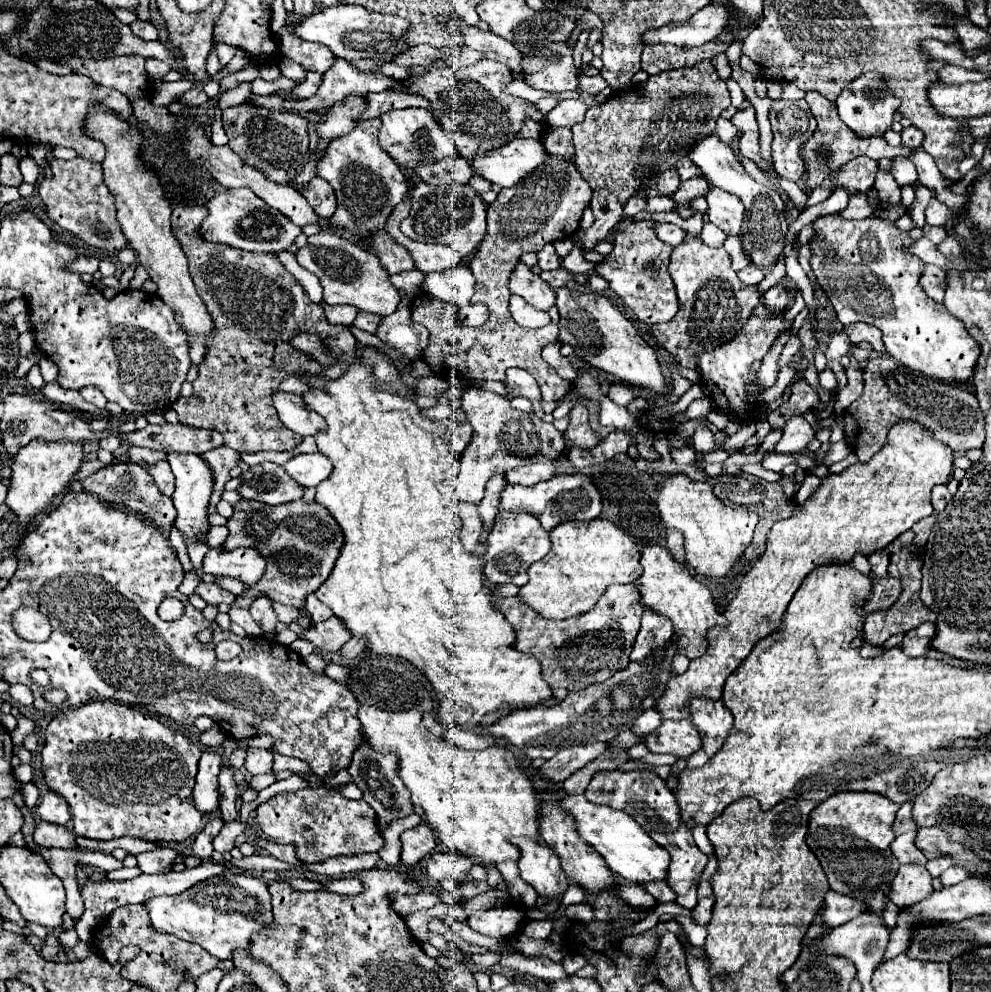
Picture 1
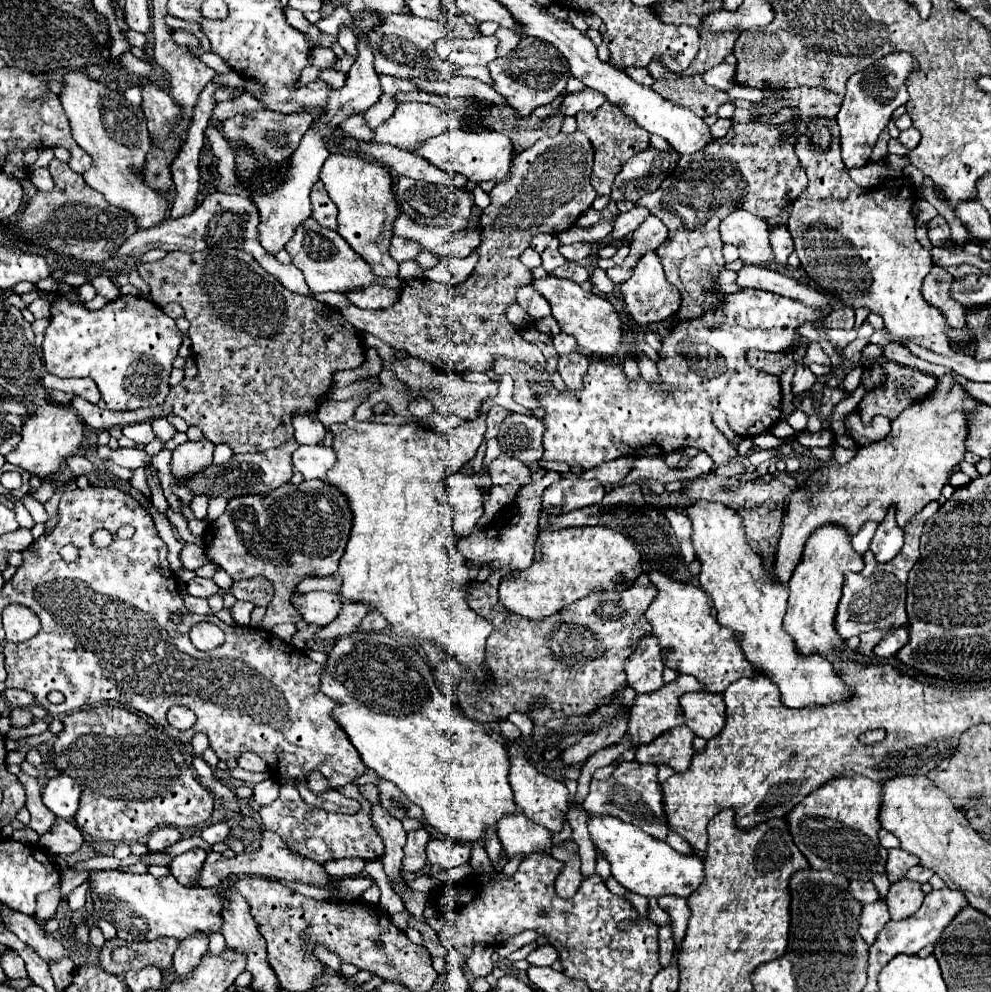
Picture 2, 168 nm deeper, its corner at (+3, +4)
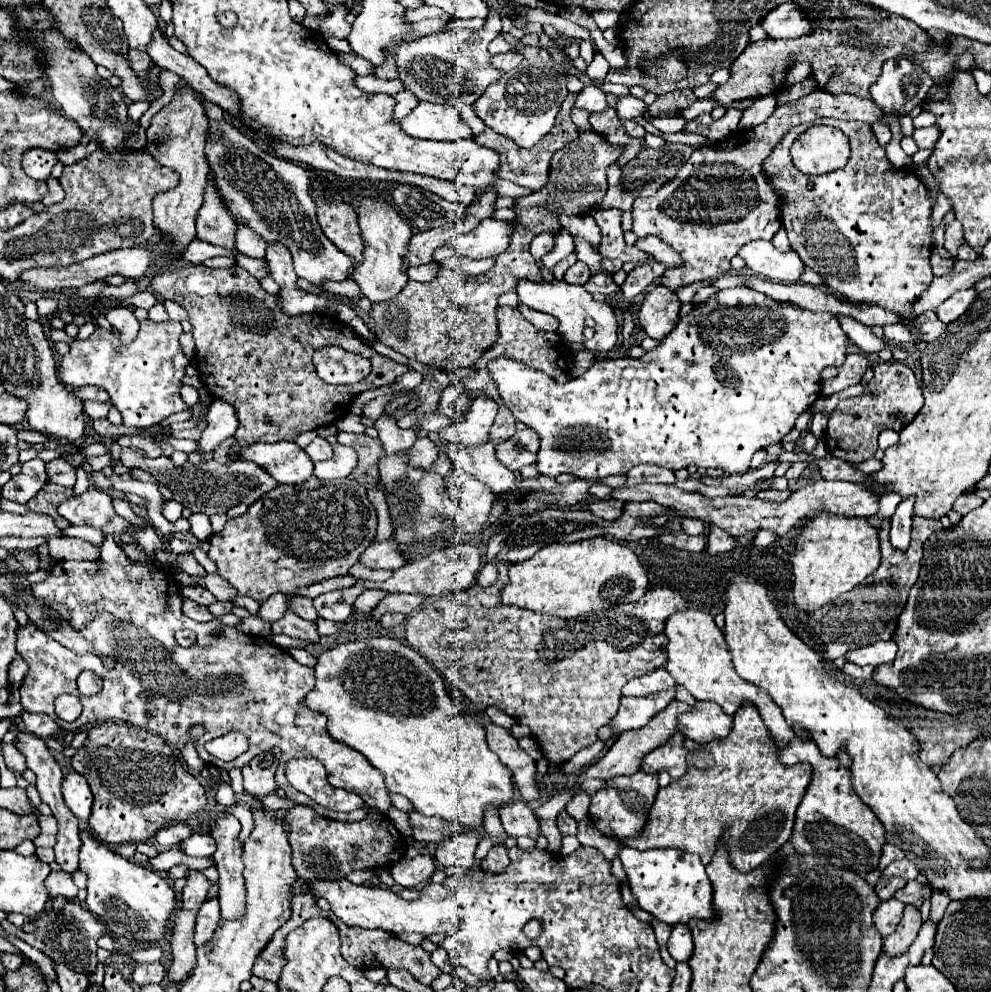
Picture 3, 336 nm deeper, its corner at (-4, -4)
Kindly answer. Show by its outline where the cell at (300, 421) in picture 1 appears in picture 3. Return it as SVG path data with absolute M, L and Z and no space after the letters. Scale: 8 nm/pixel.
M314 438L306 448L304 452L310 456L312 462L320 462L320 460L328 460L332 458L332 446L324 440L324 438Z

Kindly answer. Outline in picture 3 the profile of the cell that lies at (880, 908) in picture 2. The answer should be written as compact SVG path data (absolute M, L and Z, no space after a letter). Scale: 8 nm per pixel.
M896 898L880 902L878 910L874 912L874 924L876 924L876 930L882 934L882 938L890 936L896 930L902 918L902 910L904 910L904 904L898 902Z

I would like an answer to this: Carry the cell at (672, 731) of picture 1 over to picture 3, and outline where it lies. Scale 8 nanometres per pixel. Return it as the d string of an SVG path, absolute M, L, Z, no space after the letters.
M676 734L672 736L664 746L652 750L644 762L642 762L642 770L644 772L662 772L666 770L674 780L680 780L686 774L686 756L688 750L684 746L684 734Z

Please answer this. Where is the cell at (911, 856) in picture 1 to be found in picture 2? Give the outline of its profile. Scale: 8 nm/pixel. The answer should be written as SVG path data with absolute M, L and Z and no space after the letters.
M889 850L889 858L885 864L885 876L889 878L889 882L897 882L915 864L917 864L917 858L913 858L913 854L903 852L903 850Z

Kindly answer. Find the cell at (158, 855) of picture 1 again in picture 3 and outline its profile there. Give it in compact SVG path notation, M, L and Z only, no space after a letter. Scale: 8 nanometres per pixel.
M176 824L176 826L170 826L170 828L160 830L160 834L156 834L156 840L158 840L158 844L162 848L172 848L172 846L180 844L182 840L186 840L190 834L192 834L192 828L190 826Z

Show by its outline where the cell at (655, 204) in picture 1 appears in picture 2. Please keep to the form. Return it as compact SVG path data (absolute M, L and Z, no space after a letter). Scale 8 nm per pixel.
M635 206L633 210L621 214L621 216L615 220L613 230L611 230L610 234L602 239L601 242L598 241L597 243L603 246L609 246L625 240L627 236L631 236L631 234L639 228L639 224L641 224L647 216L649 216L649 210L647 210L647 208L637 208L637 206Z

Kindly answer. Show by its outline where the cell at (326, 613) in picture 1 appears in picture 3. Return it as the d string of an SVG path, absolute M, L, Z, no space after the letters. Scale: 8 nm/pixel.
M296 596L296 598L292 598L290 610L294 610L304 620L310 620L310 622L318 620L318 612L316 612L316 608L312 604L312 598L308 598L308 596Z

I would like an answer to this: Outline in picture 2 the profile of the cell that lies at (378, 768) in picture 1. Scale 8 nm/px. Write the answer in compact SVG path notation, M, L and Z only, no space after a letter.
M379 780L377 784L379 792L381 792L381 806L395 818L403 820L403 818L417 818L421 820L423 818L423 810L409 802L405 798L405 794L401 794L401 790L397 790L391 782L385 782L385 780Z

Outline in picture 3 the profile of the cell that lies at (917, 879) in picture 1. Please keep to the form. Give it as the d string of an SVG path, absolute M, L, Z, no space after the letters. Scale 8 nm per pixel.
M906 904L904 906L904 916L902 916L896 932L890 934L888 938L884 938L884 952L890 954L890 956L898 956L898 954L906 952L908 946L918 936L920 926L922 926L920 910L916 906L912 906L912 904Z

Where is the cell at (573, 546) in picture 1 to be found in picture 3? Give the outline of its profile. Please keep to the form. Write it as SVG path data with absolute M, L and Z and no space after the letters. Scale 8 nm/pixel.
M606 536L544 546L530 560L510 564L508 576L510 580L502 590L504 604L560 618L574 618L616 604L636 602L648 590L648 576L638 556L628 546Z

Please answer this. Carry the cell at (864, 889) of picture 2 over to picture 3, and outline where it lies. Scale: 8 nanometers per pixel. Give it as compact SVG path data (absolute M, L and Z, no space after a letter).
M892 878L890 882L878 882L876 886L876 894L880 900L890 900L898 890L904 888L904 880L902 878Z

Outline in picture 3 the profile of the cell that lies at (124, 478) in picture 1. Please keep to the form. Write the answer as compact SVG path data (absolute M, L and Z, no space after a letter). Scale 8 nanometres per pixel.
M56 458L52 462L46 462L46 470L50 474L50 482L54 482L54 484L62 484L62 486L72 488L74 482L76 482L76 468L70 466L62 458Z

